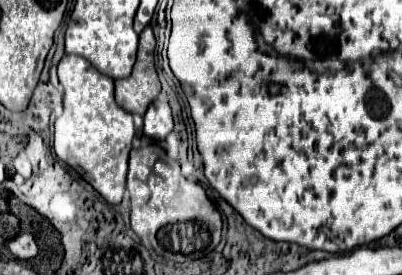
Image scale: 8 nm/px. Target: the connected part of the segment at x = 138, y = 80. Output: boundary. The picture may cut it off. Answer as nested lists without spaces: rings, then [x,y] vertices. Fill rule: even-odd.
[[[151,26],[139,34],[139,52],[133,74],[123,80],[115,80],[115,100],[131,114],[145,114],[149,104],[159,96],[161,84],[153,64],[155,36]]]

